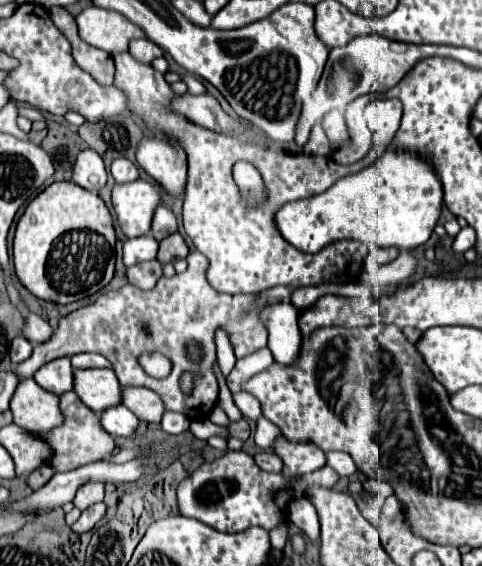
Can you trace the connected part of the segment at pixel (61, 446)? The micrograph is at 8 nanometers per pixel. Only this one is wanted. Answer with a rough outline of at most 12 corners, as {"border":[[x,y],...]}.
{"border":[[61,395],[63,425],[41,435],[51,467],[71,471],[101,461],[113,437],[75,395]]}

